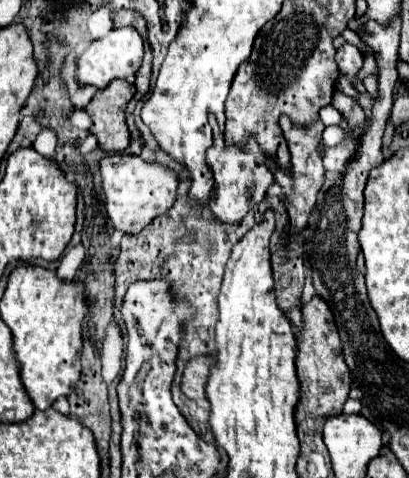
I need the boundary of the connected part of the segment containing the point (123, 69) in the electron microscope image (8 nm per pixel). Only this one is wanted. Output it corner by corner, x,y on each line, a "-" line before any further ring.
118,27
112,29
106,37
94,41
76,61
78,65
78,83
80,85
94,85
96,89
104,89
114,79
132,81
144,55
144,41
134,27

